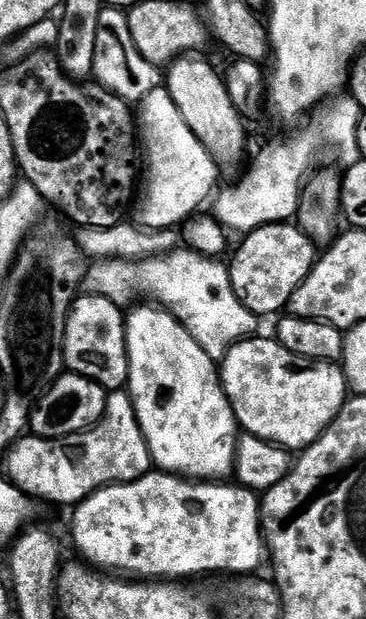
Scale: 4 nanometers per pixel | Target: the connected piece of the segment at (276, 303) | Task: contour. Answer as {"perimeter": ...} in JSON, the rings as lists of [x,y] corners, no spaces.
{"perimeter":[[[292,223],[264,225],[247,234],[241,241],[244,242],[241,243],[240,250],[230,260],[232,286],[238,299],[251,313],[257,315],[279,314],[287,310],[288,300],[316,266],[317,244]]]}

